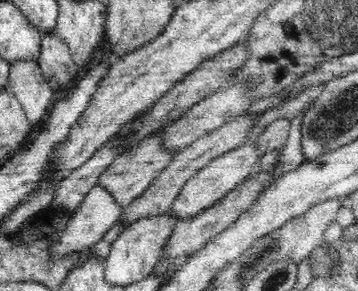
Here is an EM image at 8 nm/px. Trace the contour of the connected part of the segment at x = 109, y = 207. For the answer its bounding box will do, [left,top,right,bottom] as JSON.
[49,182,123,259]

